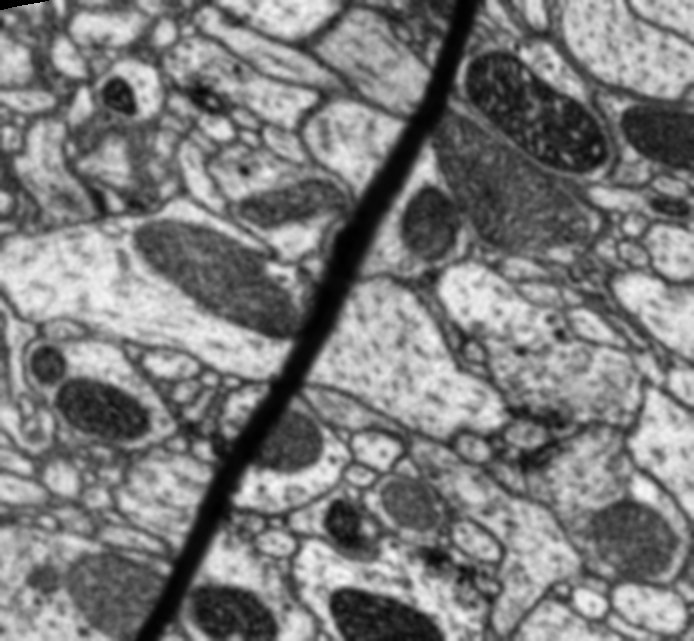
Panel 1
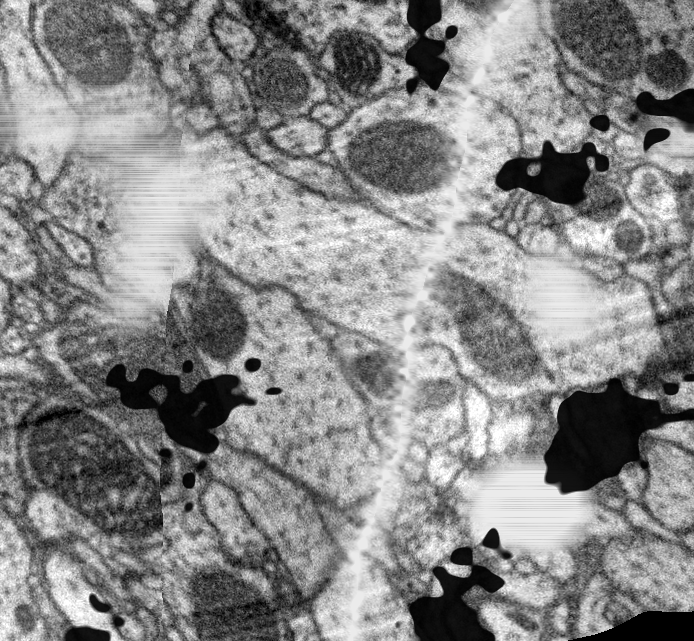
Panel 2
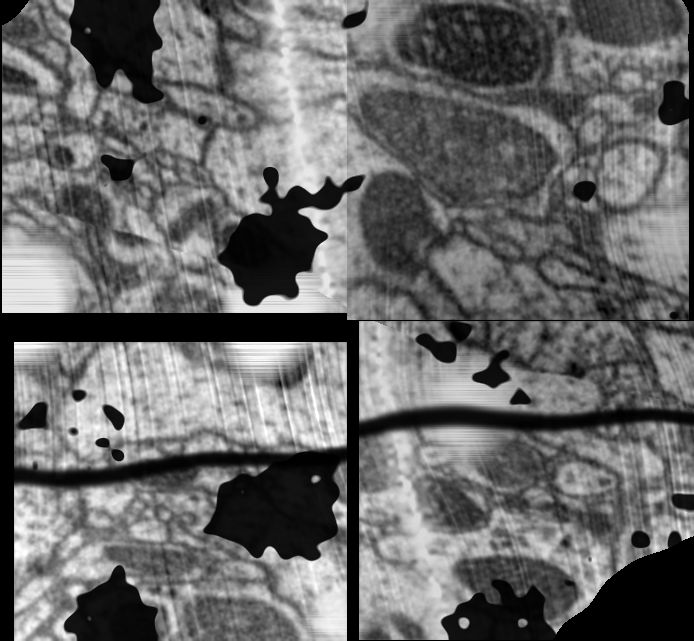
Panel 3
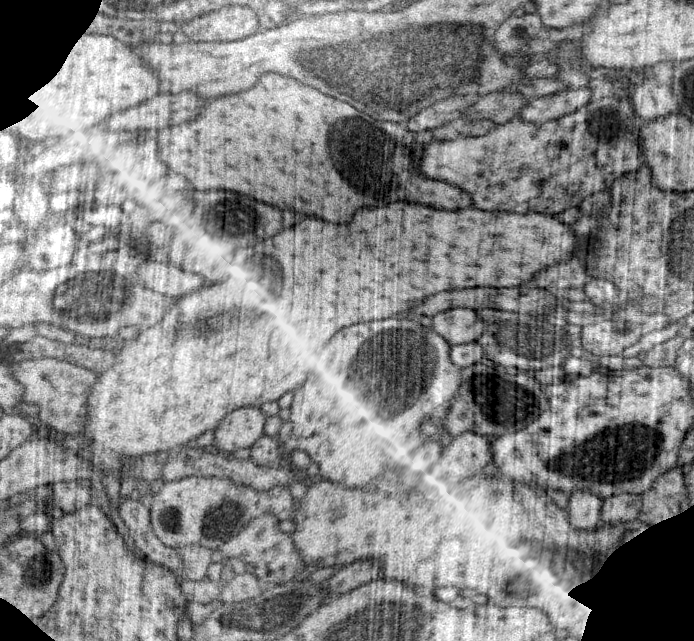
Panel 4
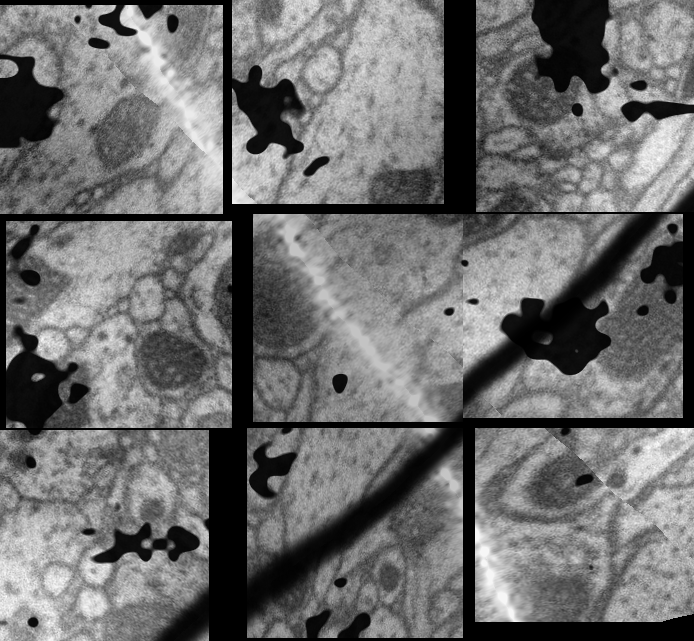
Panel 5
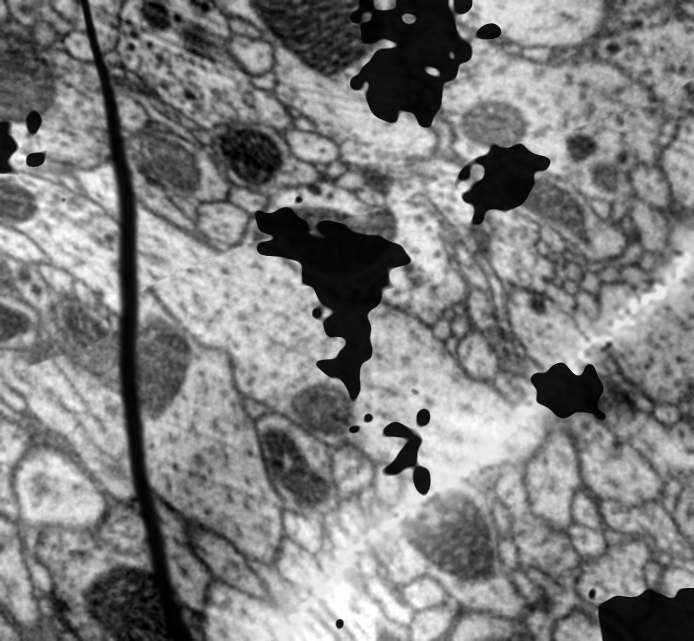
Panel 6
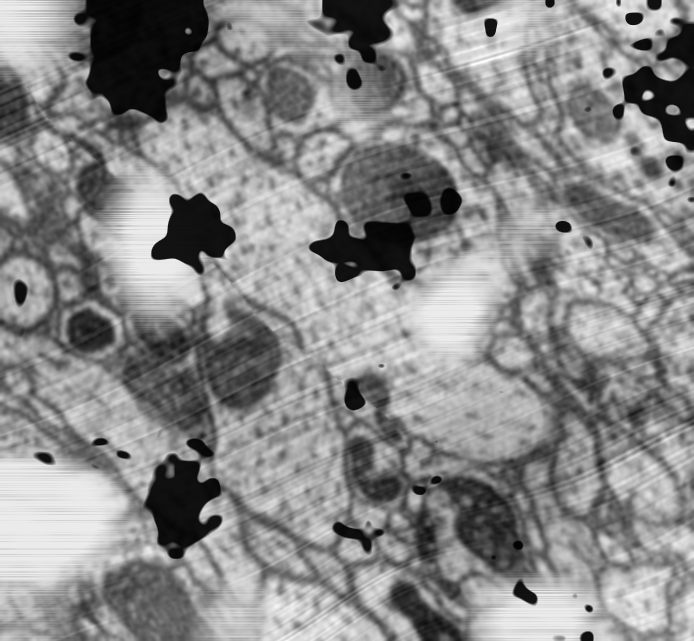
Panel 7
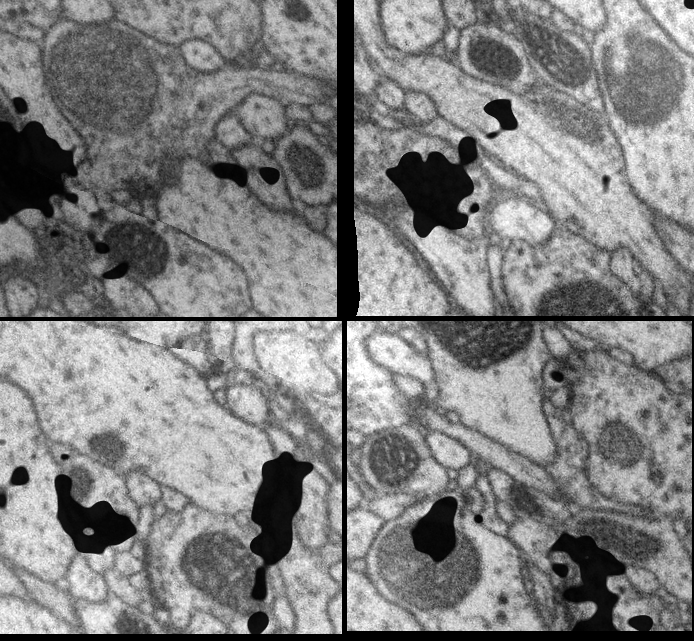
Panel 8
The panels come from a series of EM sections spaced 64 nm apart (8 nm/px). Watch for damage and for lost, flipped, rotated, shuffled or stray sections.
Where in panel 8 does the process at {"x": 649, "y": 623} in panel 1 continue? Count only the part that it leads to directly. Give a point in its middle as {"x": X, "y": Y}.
{"x": 82, "y": 2}

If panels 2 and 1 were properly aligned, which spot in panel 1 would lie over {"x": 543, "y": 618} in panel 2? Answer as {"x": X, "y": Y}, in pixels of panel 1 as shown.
{"x": 72, "y": 6}

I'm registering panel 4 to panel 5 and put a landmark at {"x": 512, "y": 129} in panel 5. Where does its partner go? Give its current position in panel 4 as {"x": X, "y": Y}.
{"x": 163, "y": 287}

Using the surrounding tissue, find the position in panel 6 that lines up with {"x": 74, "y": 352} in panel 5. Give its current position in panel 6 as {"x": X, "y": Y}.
{"x": 252, "y": 70}

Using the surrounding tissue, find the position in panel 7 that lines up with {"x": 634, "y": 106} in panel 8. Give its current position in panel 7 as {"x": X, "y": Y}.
{"x": 230, "y": 380}

